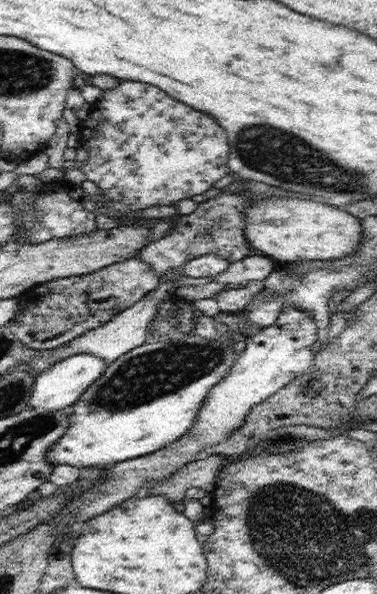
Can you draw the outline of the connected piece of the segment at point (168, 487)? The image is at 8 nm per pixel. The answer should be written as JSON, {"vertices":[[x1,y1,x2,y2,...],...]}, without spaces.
{"vertices":[[201,455,192,462,180,465,168,478,154,486,150,494,166,497,171,503,185,499,186,490,197,486,212,493,216,477,224,465,220,455]]}

